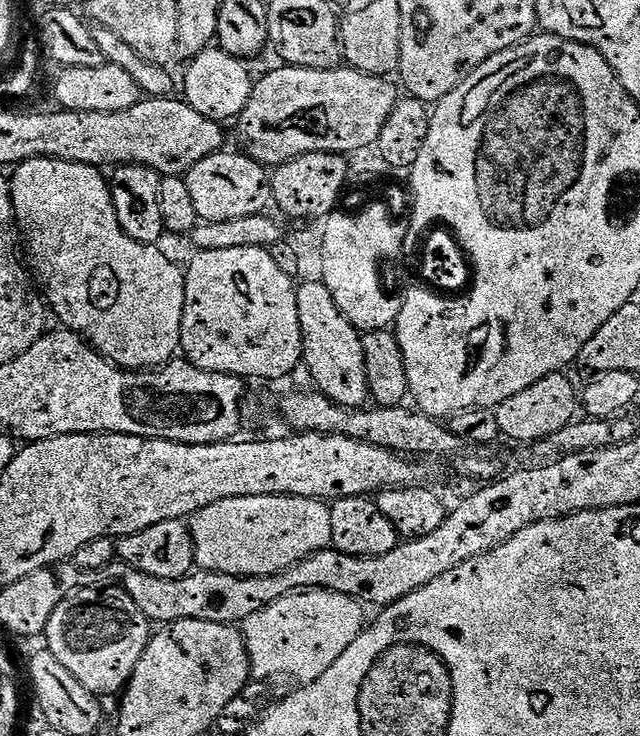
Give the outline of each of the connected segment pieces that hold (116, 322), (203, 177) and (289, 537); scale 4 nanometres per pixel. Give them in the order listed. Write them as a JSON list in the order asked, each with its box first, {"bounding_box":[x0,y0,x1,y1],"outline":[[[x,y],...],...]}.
[{"bounding_box":[10,156,185,370],"outline":[[[37,156],[36,159],[26,160],[23,163],[19,165],[15,169],[17,171],[16,173],[11,173],[10,176],[10,195],[12,198],[12,210],[16,218],[16,222],[19,228],[19,231],[21,233],[29,232],[28,240],[32,245],[27,245],[26,252],[28,255],[28,252],[30,255],[32,255],[32,264],[31,267],[34,269],[36,267],[36,272],[38,275],[41,276],[42,279],[44,279],[44,284],[46,287],[48,287],[48,292],[46,291],[46,300],[49,305],[52,304],[54,307],[56,307],[56,312],[58,315],[61,316],[62,319],[65,320],[67,327],[69,329],[75,330],[80,333],[81,336],[84,337],[85,340],[88,341],[89,344],[92,345],[93,348],[96,349],[96,351],[101,352],[103,356],[107,357],[108,360],[115,361],[116,364],[120,365],[123,368],[129,369],[129,370],[150,370],[153,369],[155,366],[162,366],[166,364],[169,360],[173,359],[174,353],[172,351],[177,351],[177,349],[180,348],[180,323],[182,322],[182,314],[184,313],[184,278],[185,273],[182,271],[181,265],[180,268],[178,265],[175,264],[174,261],[171,260],[170,257],[167,256],[164,252],[159,252],[159,247],[157,247],[156,244],[143,244],[142,242],[138,242],[134,238],[130,238],[126,233],[122,230],[122,226],[118,222],[118,214],[114,210],[114,202],[112,201],[112,189],[110,187],[109,181],[106,179],[106,176],[103,176],[102,173],[99,172],[99,167],[93,166],[91,163],[88,162],[81,162],[78,160],[59,160],[59,159],[53,159],[50,156]]]},{"bounding_box":[185,150,270,222],"outline":[[[217,150],[200,159],[185,173],[186,184],[192,194],[196,207],[196,215],[204,222],[231,222],[243,216],[260,214],[270,196],[270,178],[265,167],[250,157],[247,153],[223,152]]]},{"bounding_box":[191,492,332,574],"outline":[[[258,492],[205,504],[191,517],[196,564],[204,570],[271,574],[332,542],[331,507],[312,494]]]}]

